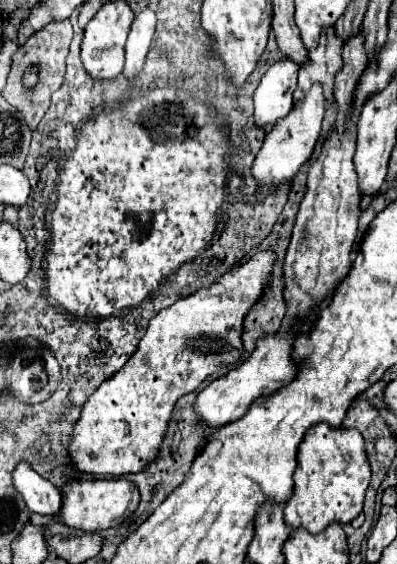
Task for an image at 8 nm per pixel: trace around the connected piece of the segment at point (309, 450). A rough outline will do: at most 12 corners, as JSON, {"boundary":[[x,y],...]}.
{"boundary":[[315,424],[299,444],[291,530],[351,524],[371,480],[363,436]]}

